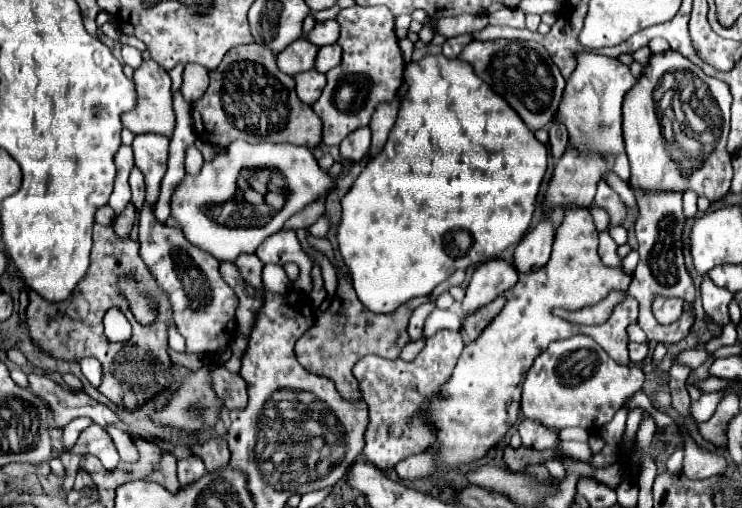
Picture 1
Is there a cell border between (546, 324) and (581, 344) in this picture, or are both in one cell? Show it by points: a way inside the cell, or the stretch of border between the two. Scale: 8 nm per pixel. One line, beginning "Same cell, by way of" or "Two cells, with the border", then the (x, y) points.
Two cells, with the border (533, 362), (553, 341), (568, 339), (580, 334), (588, 335), (597, 343), (600, 343), (603, 349), (617, 362)

